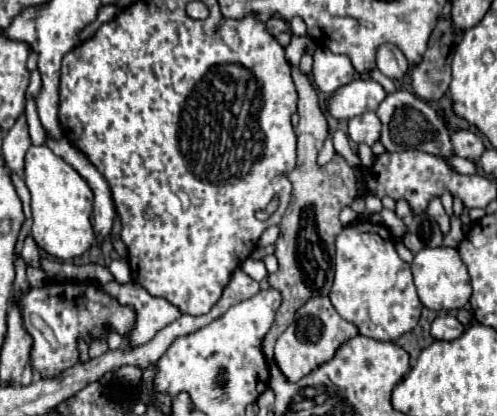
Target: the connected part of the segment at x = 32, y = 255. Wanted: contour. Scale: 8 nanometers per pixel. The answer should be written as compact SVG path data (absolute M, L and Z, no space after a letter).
M26 237L26 241L24 241L22 259L24 259L24 263L26 263L26 265L30 265L30 267L34 267L34 269L42 269L42 267L40 267L42 255L40 255L40 249L38 249L38 245L34 243L34 239L32 239L32 237Z

